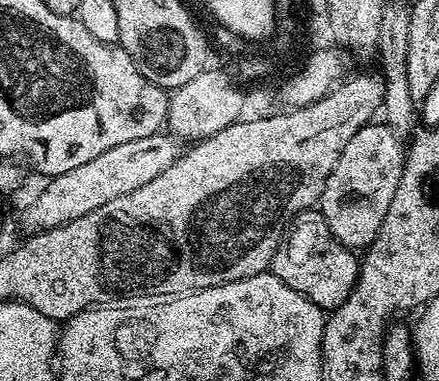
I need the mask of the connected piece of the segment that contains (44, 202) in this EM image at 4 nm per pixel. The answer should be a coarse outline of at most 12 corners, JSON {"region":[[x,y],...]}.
{"region":[[170,134],[121,142],[24,210],[31,234],[153,182],[180,155]]}

